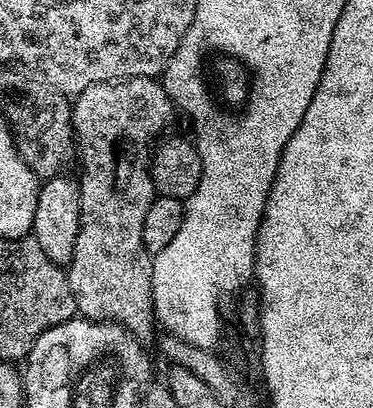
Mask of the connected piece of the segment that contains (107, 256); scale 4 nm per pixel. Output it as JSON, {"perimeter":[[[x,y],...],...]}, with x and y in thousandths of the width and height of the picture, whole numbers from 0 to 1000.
{"perimeter":[[[351,189],[349,194],[322,194],[319,199],[308,199],[306,203],[257,203],[255,208],[233,208],[233,218],[223,218],[214,228],[209,228],[206,235],[201,235],[201,240],[193,245],[190,260],[196,267],[196,341],[201,343],[201,353],[206,350],[206,375],[201,365],[201,380],[204,387],[206,380],[212,387],[217,387],[220,419],[220,429],[212,429],[212,446],[217,451],[217,529],[212,532],[212,581],[201,581],[201,620],[196,623],[196,637],[190,637],[180,650],[185,699],[190,718],[198,721],[201,748],[206,750],[204,770],[231,782],[255,782],[263,787],[279,787],[284,792],[316,792],[322,801],[340,804],[343,811],[349,811],[362,828],[381,836],[397,836],[397,831],[405,828],[410,821],[410,792],[416,801],[416,775],[410,767],[410,625],[383,600],[383,532],[394,532],[394,512],[410,498],[410,490],[416,485],[410,434],[399,412],[405,400],[405,363],[413,358],[416,350],[416,343],[410,346],[410,338],[416,338],[418,331],[426,328],[429,321],[437,319],[440,311],[461,297],[464,282],[469,284],[464,245],[453,240],[453,230],[442,225],[442,213],[418,191],[397,194],[394,189]]]}

